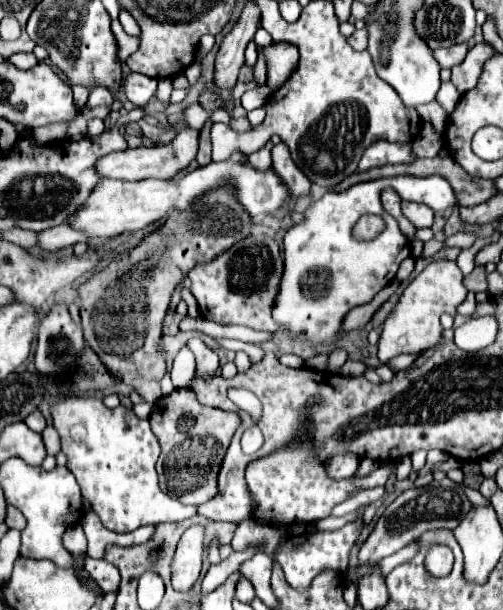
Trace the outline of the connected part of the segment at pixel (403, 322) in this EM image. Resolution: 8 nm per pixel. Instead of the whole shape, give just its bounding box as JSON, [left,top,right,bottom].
[379,260,467,362]

